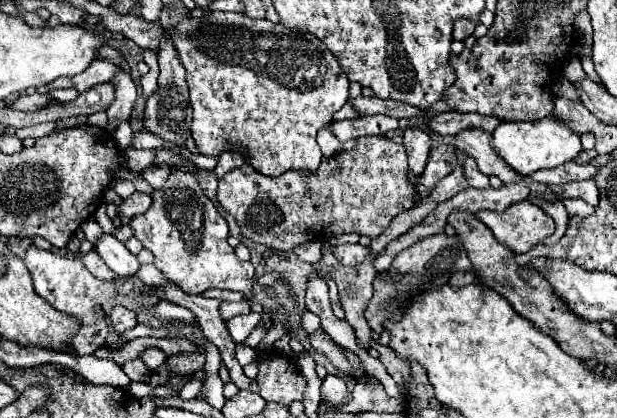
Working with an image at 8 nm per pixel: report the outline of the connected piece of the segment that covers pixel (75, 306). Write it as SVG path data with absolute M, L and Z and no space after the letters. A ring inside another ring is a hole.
M31 245L25 251L23 257L25 267L29 269L31 277L33 277L33 285L35 291L57 311L77 319L81 325L77 329L77 333L69 339L69 347L77 353L77 355L93 355L95 349L105 345L109 327L107 327L107 319L99 313L107 311L111 301L117 297L117 285L113 281L99 281L93 275L89 275L89 271L83 267L83 263L79 263L77 255L55 255L51 251L39 249L35 245Z

